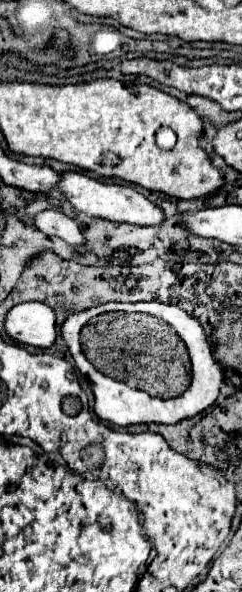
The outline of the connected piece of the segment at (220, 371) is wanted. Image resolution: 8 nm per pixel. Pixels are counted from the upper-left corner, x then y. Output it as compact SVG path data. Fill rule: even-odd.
M107 302L83 312L75 312L71 314L61 328L61 334L65 338L65 344L69 348L69 352L73 354L75 364L79 366L81 372L85 372L85 376L91 380L91 388L93 388L93 396L95 396L95 414L105 420L105 422L113 422L117 426L131 426L131 424L177 424L185 418L193 418L197 414L201 414L203 410L207 410L211 404L215 404L215 400L219 398L223 380L225 380L225 368L215 360L213 356L213 346L209 342L209 336L205 334L203 326L199 324L197 318L189 316L185 310L181 310L179 306L173 304L163 304L163 302L135 302L135 304L121 304L121 302ZM109 308L121 308L121 310L141 310L145 314L153 314L153 316L171 316L171 326L177 330L179 338L185 342L191 362L193 362L193 382L189 386L189 390L185 390L185 394L181 394L181 398L173 398L173 400L165 400L161 402L161 398L149 398L149 394L145 394L143 390L131 388L125 382L117 382L105 374L97 374L97 370L93 370L93 366L85 366L81 364L81 356L79 356L79 348L81 348L81 326L85 326L85 322L89 322L89 318L95 318L97 314L105 314L105 310Z

